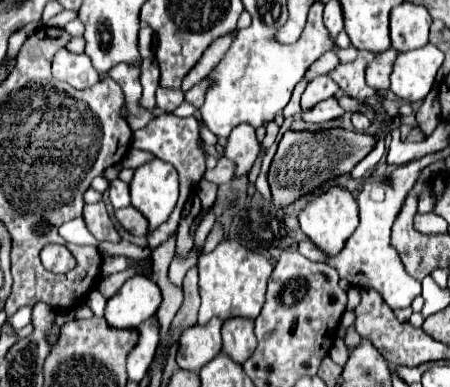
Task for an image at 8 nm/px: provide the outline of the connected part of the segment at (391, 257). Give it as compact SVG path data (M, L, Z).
M420 158L416 162L404 164L404 168L398 168L390 174L392 186L386 186L382 182L366 182L356 198L359 207L359 225L356 232L346 240L346 246L336 258L326 258L322 250L318 250L308 238L300 242L300 254L314 262L326 262L334 266L340 272L340 278L354 278L354 276L368 276L372 280L372 288L378 290L378 294L384 298L384 302L394 308L408 308L416 296L422 294L422 284L414 278L410 278L404 270L404 264L396 252L396 248L390 244L390 230L394 220L398 218L398 210L402 210L402 200L406 200L406 194L412 190L414 182L418 180L418 174L432 164L428 158Z

